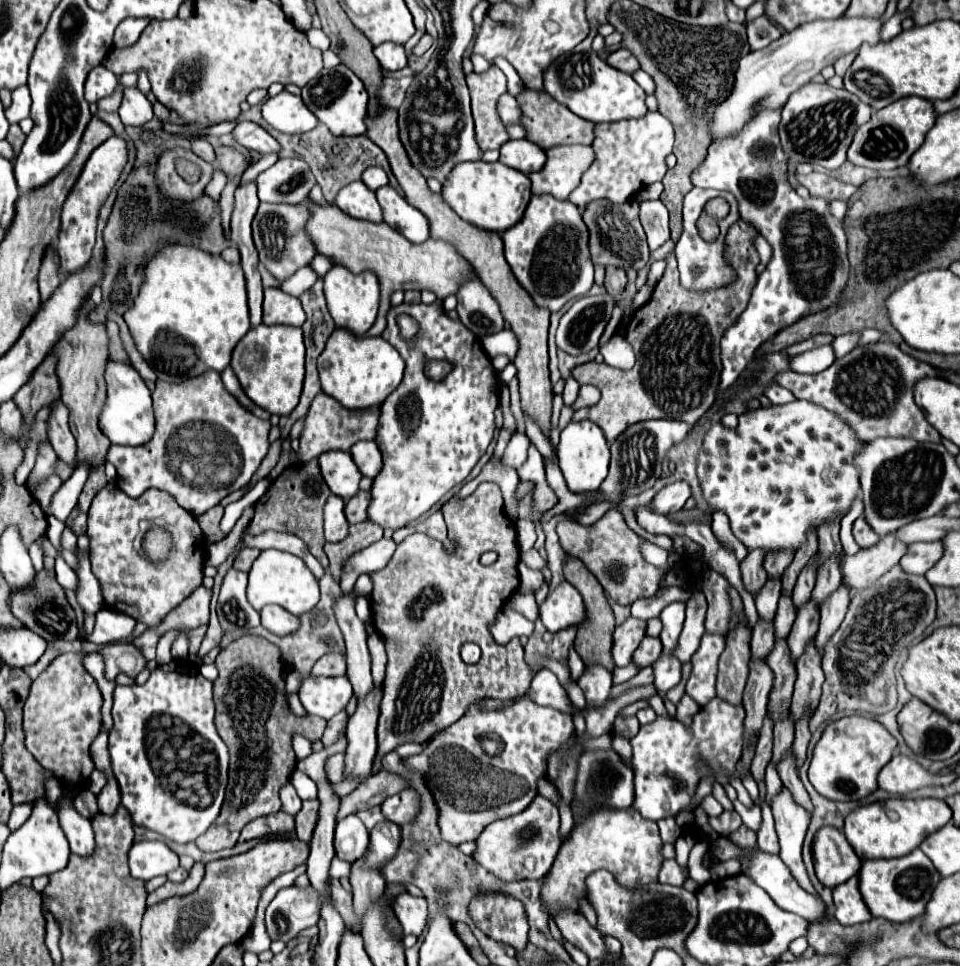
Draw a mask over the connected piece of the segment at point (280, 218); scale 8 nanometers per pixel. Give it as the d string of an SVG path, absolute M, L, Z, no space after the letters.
M262 202L258 208L258 214L252 222L254 230L254 244L260 254L260 262L266 266L266 270L278 278L286 280L290 278L298 268L308 266L312 258L318 254L314 242L308 238L304 226L310 218L310 208L306 204L266 204Z

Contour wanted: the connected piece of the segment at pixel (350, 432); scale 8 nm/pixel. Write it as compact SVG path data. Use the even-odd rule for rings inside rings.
M318 394L306 414L304 422L304 434L300 436L300 450L298 458L302 462L308 462L312 458L318 458L324 452L330 450L344 450L348 452L358 440L374 440L376 438L376 426L378 426L380 408L366 408L366 410L346 410L342 408L334 398L328 394Z

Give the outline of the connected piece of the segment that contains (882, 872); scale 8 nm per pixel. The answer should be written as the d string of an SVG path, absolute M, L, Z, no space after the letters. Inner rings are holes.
M918 848L902 858L892 860L866 860L860 870L860 892L872 916L886 918L890 922L908 922L924 914L926 904L936 888L940 874L930 858Z

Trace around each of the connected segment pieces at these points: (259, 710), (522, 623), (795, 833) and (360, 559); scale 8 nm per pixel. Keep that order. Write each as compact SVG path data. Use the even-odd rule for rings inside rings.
M242 636L220 650L216 658L220 676L214 682L216 728L230 752L228 786L218 820L196 838L202 852L218 852L238 842L240 830L258 816L280 810L278 790L296 770L292 736L302 734L310 742L320 740L326 720L294 716L286 704L280 650L262 636Z
M505 605L500 614L496 616L496 622L492 624L492 636L498 644L504 645L514 636L530 636L534 630L534 622L526 620L522 614Z
M782 786L782 790L772 798L772 816L776 822L776 832L780 838L780 858L790 868L796 882L810 892L816 892L808 880L804 862L802 862L802 842L810 822L810 814L800 808L800 804L792 798L790 790Z
M382 538L372 546L348 556L348 560L342 566L342 578L340 578L342 592L350 594L360 574L372 574L376 570L382 570L392 558L394 550L396 550L396 542Z

